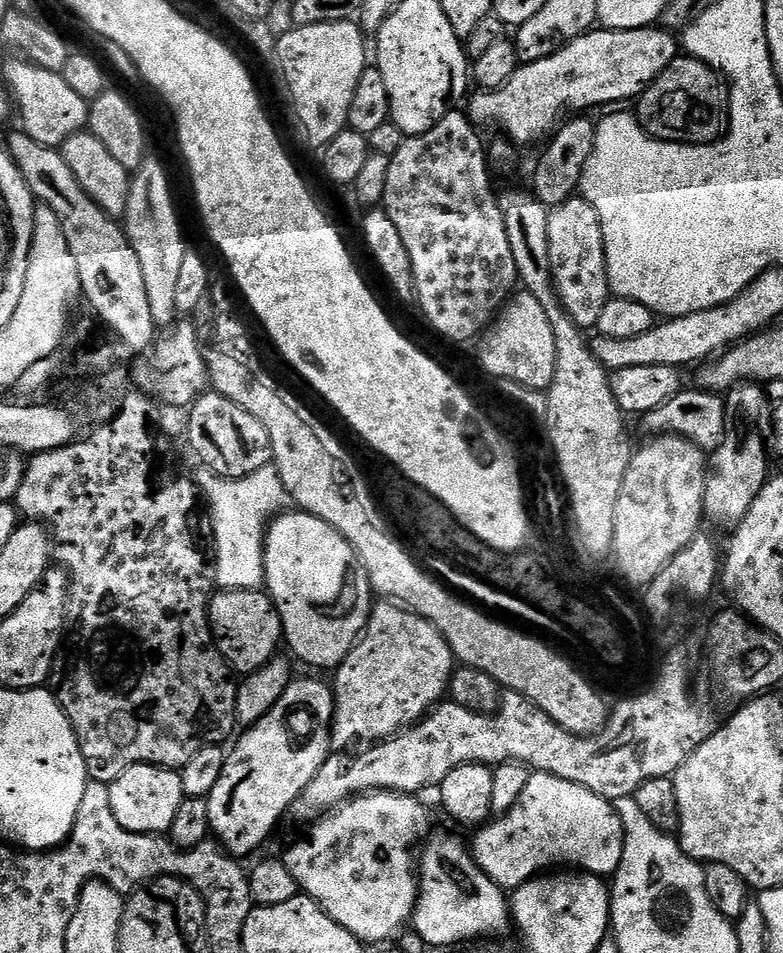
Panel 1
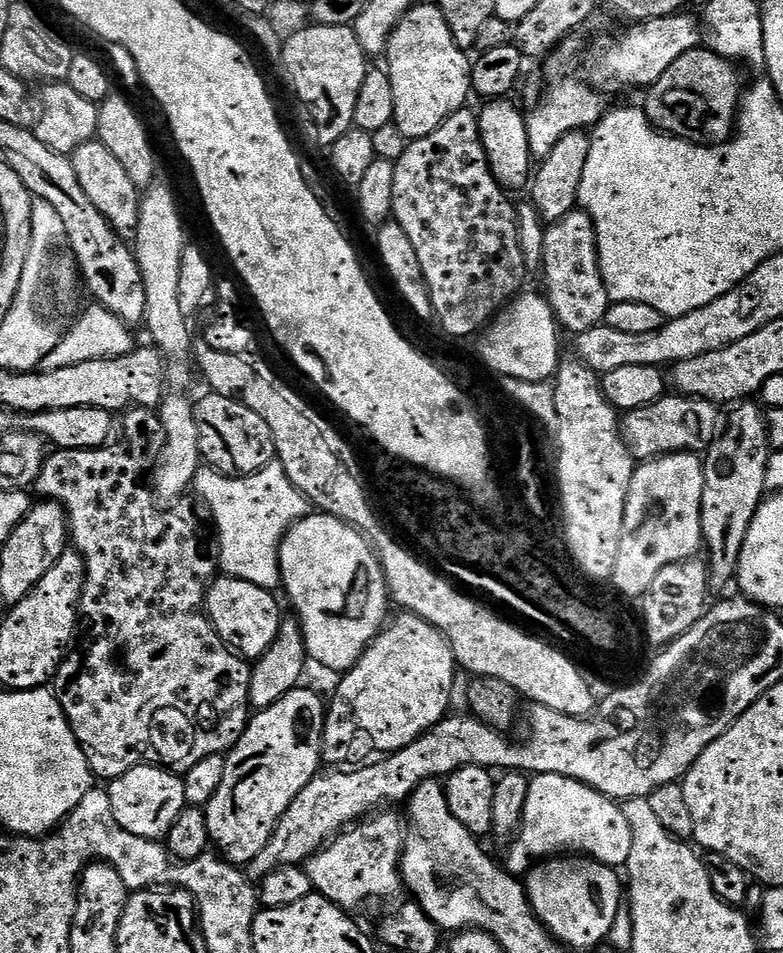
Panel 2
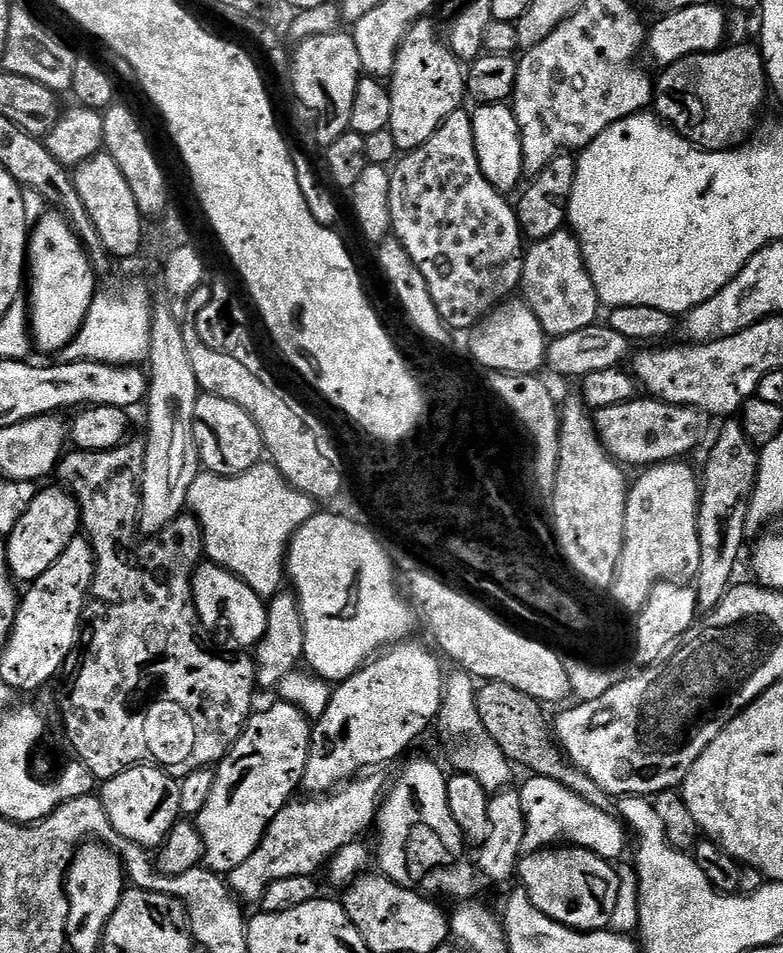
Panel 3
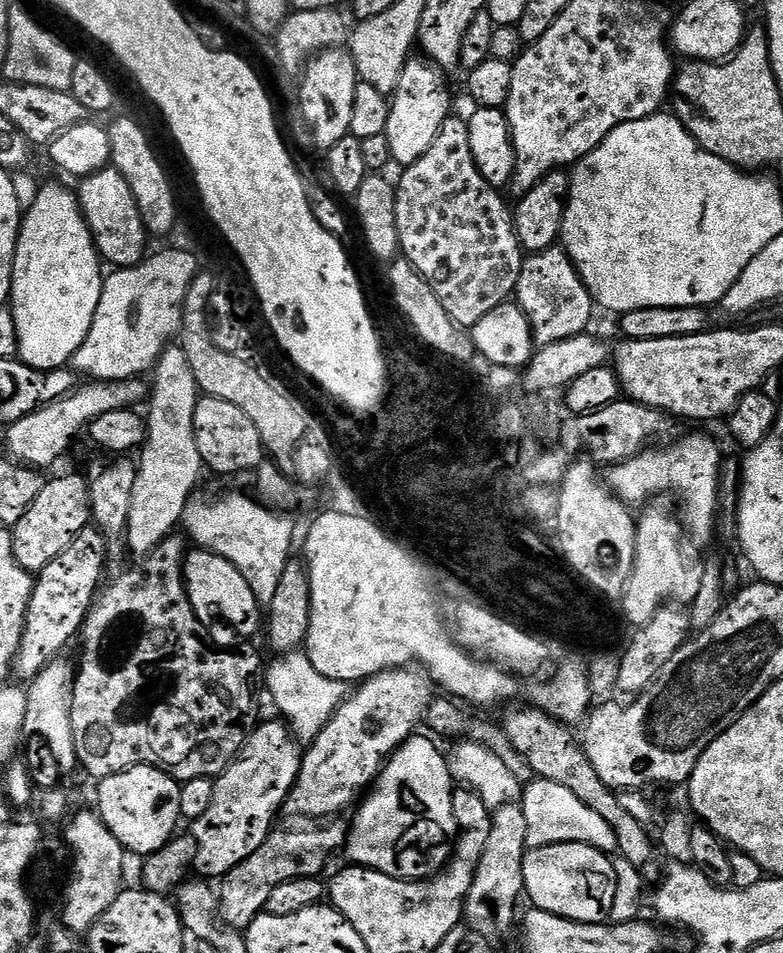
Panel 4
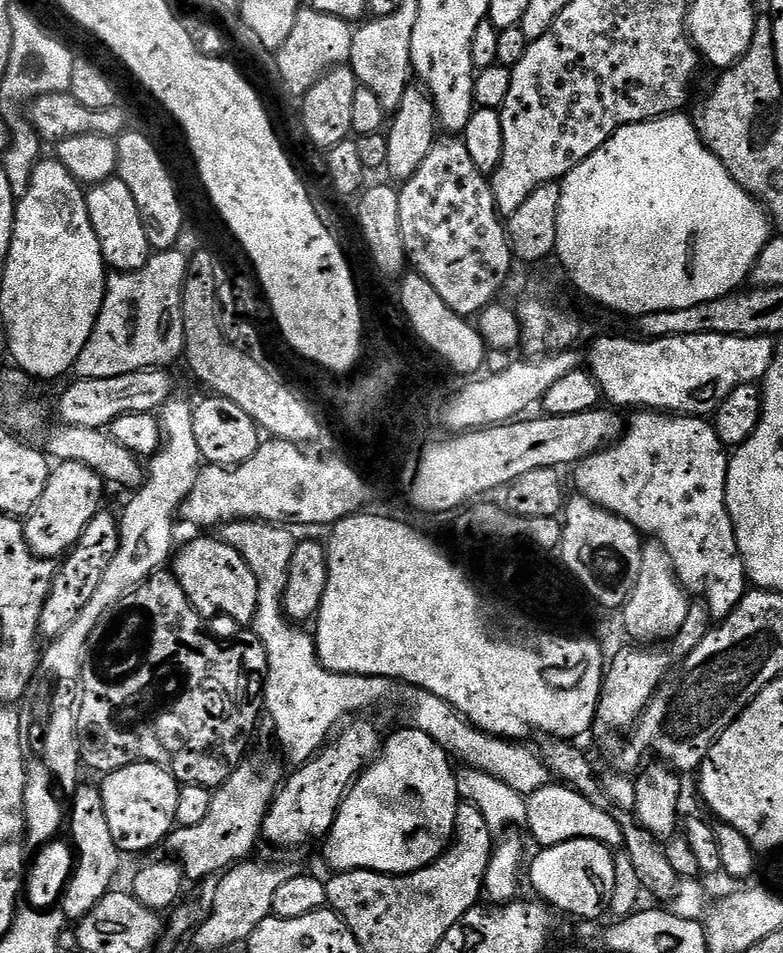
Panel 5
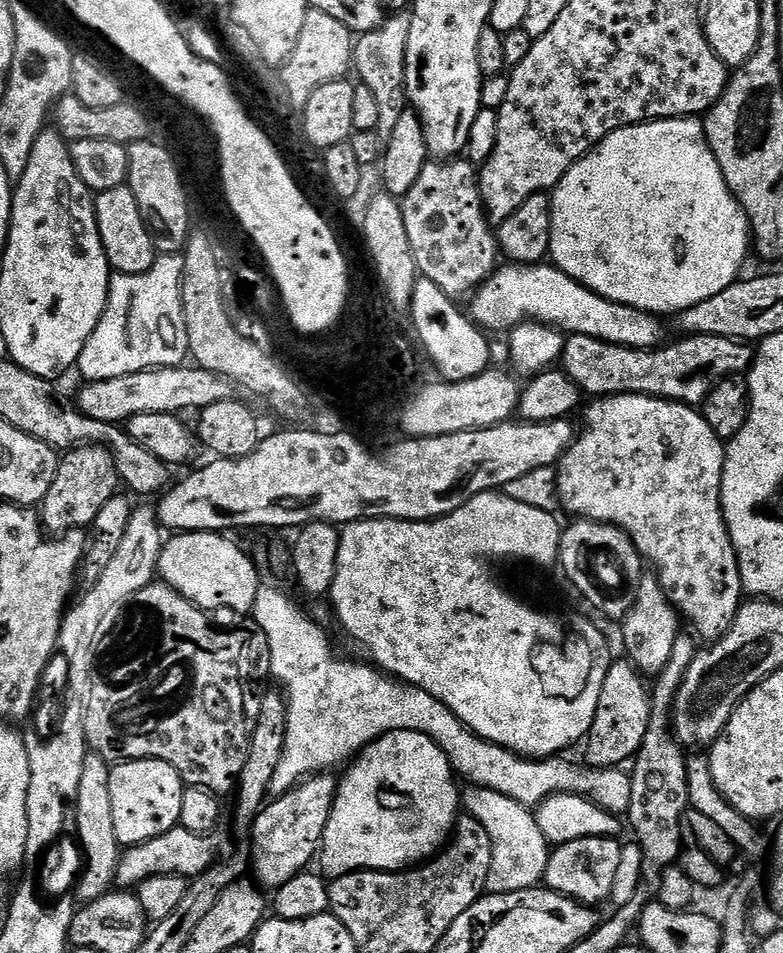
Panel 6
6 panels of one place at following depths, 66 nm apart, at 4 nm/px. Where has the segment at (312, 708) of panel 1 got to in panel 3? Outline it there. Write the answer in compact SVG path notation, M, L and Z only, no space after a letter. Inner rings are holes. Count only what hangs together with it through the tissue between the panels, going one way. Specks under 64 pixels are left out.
M275 703L265 712L256 710L248 717L238 742L225 754L222 763L215 769L214 790L210 790L206 806L202 806L200 813L194 817L194 823L202 834L204 843L204 864L214 872L227 874L242 866L242 862L246 862L246 858L250 858L250 854L258 850L258 842L262 842L272 819L293 799L295 792L292 791L301 787L314 724L298 706Z

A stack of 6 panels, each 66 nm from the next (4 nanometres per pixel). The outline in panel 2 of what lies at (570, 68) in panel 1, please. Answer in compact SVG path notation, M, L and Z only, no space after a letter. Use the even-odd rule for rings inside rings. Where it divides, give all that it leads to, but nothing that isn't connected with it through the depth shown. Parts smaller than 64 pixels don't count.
M677 14L675 16L663 16L653 20L636 22L631 25L629 32L621 34L617 40L608 40L597 48L592 48L583 57L584 72L587 83L591 84L597 92L620 92L623 88L641 88L647 90L652 87L670 66L682 54L701 47L702 24L699 19L692 16Z

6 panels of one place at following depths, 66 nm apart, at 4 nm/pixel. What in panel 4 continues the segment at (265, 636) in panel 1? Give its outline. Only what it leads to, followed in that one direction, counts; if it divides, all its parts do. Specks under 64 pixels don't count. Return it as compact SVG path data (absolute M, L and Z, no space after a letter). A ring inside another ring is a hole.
M192 550L184 557L184 591L192 603L194 614L199 620L225 620L232 628L237 628L244 638L252 638L262 628L262 606L254 598L254 590L250 590L250 582L238 574L238 570L226 558L213 552Z

